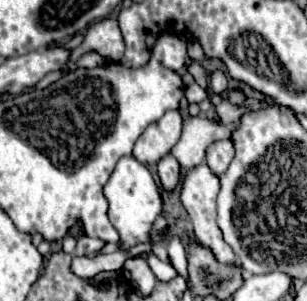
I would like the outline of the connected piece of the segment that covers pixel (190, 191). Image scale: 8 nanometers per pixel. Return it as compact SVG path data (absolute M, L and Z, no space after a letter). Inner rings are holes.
M199 164L195 166L193 170L187 172L187 176L183 178L183 190L181 190L181 202L191 218L191 224L193 224L193 230L195 230L195 236L197 240L211 248L215 258L219 262L235 262L233 260L233 250L229 248L229 244L225 244L223 236L221 236L221 228L217 226L217 192L219 192L219 176L211 172L211 168L207 164Z

